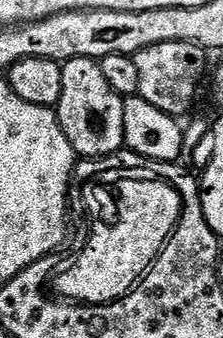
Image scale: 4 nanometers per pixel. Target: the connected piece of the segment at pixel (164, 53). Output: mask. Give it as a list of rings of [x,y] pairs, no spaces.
[[[156,43],[134,57],[137,69],[140,71],[140,87],[138,96],[142,97],[152,107],[160,107],[168,115],[179,119],[194,105],[198,97],[198,88],[203,88],[206,73],[207,50],[192,43]]]

